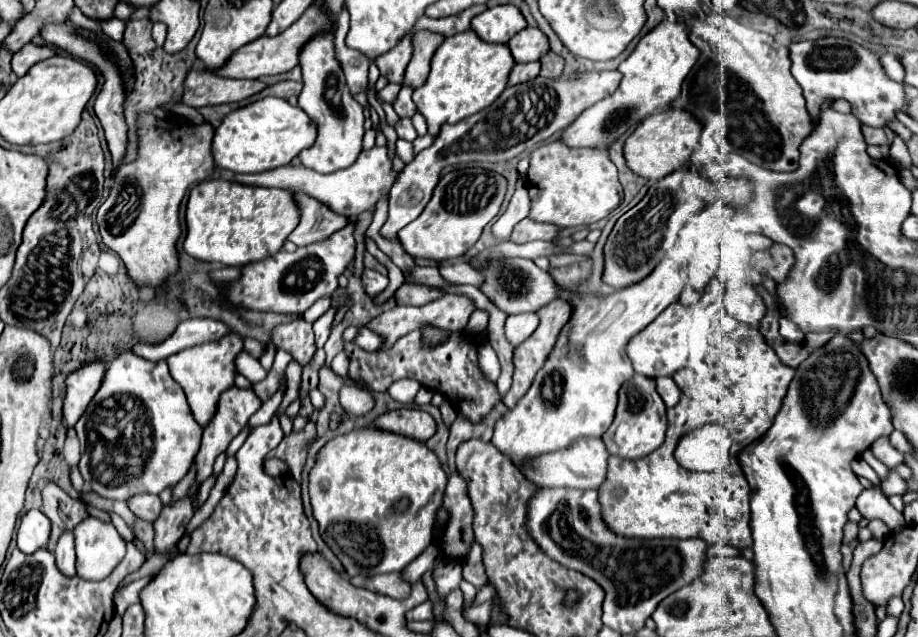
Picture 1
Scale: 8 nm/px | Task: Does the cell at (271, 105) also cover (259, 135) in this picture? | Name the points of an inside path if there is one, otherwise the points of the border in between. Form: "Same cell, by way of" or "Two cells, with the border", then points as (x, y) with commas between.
Same cell, by way of (268, 120)

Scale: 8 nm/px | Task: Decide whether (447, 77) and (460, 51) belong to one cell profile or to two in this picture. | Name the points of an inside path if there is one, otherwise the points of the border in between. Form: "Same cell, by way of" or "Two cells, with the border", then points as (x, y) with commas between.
Same cell, by way of (455, 64)

